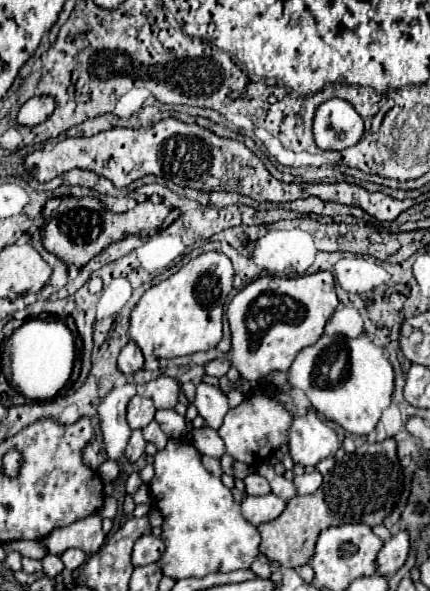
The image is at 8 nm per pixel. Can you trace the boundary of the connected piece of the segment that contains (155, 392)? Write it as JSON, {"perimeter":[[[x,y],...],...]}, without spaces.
{"perimeter":[[[159,376],[159,378],[145,384],[143,396],[151,398],[159,410],[161,408],[175,408],[177,396],[179,396],[179,382],[169,376]]]}

